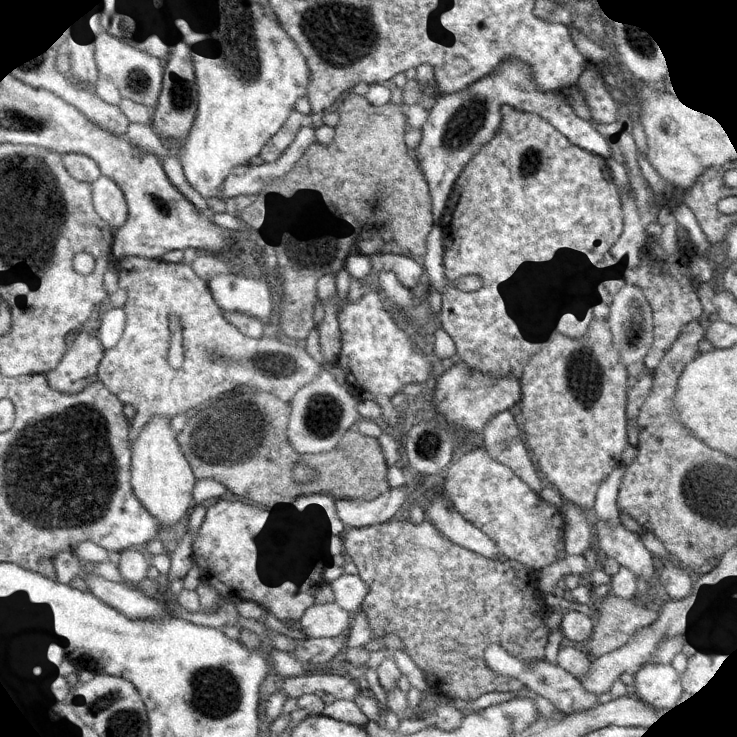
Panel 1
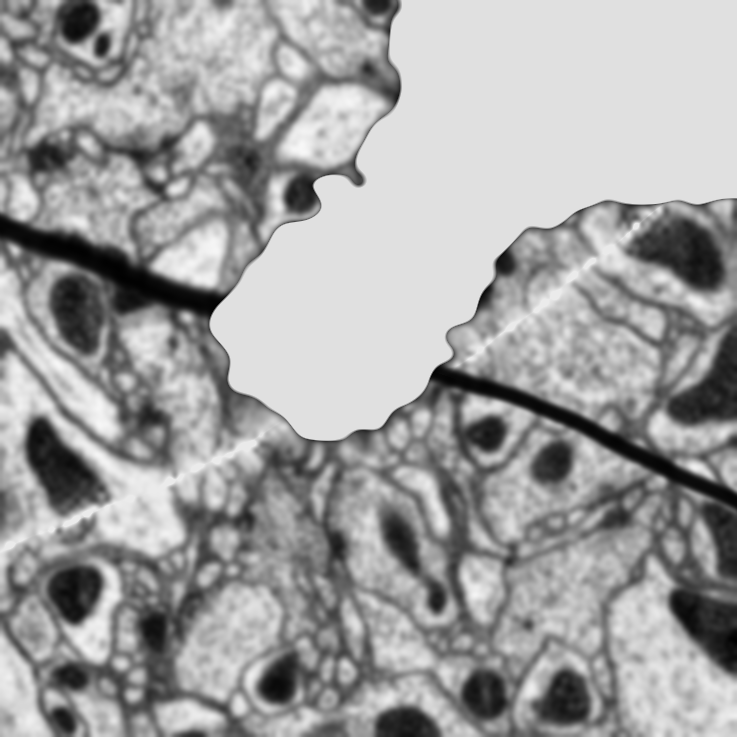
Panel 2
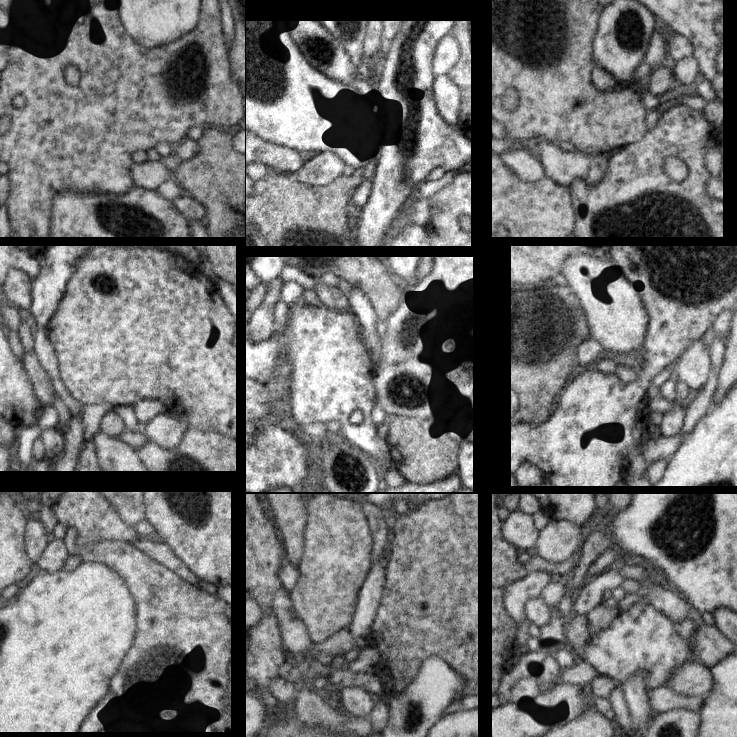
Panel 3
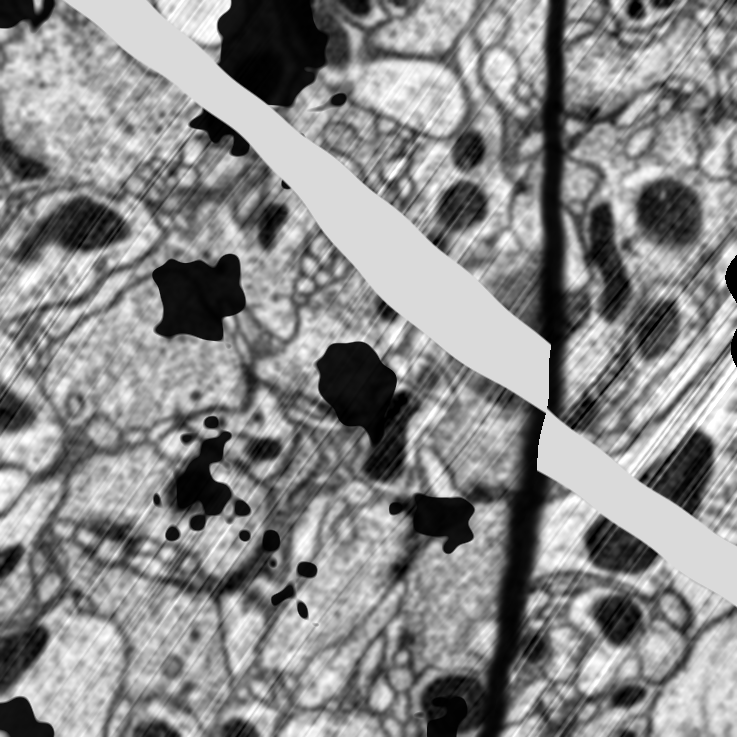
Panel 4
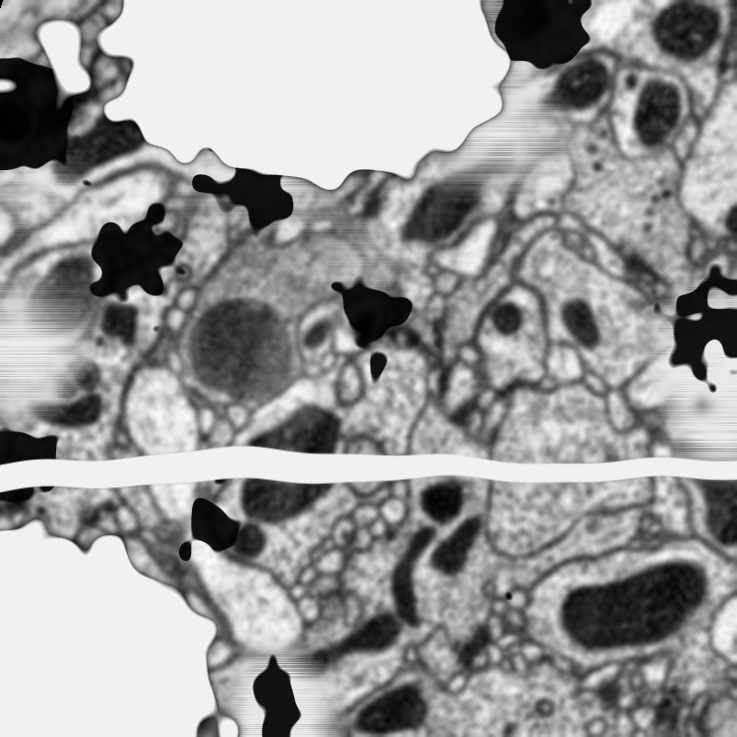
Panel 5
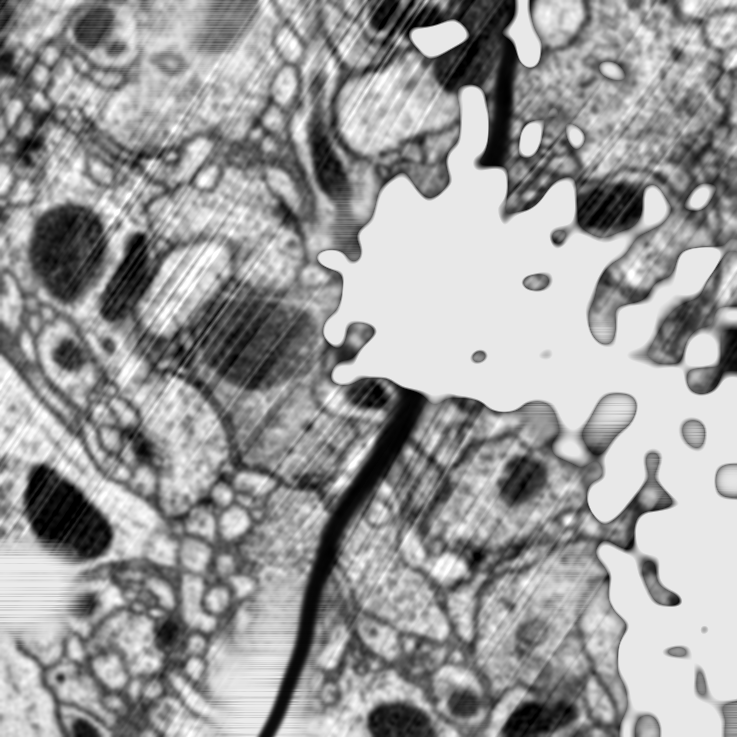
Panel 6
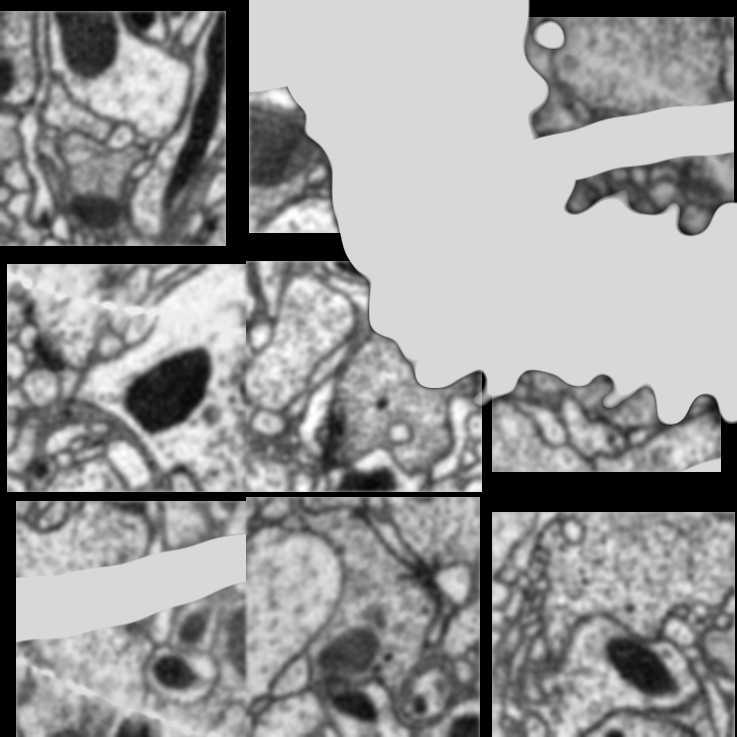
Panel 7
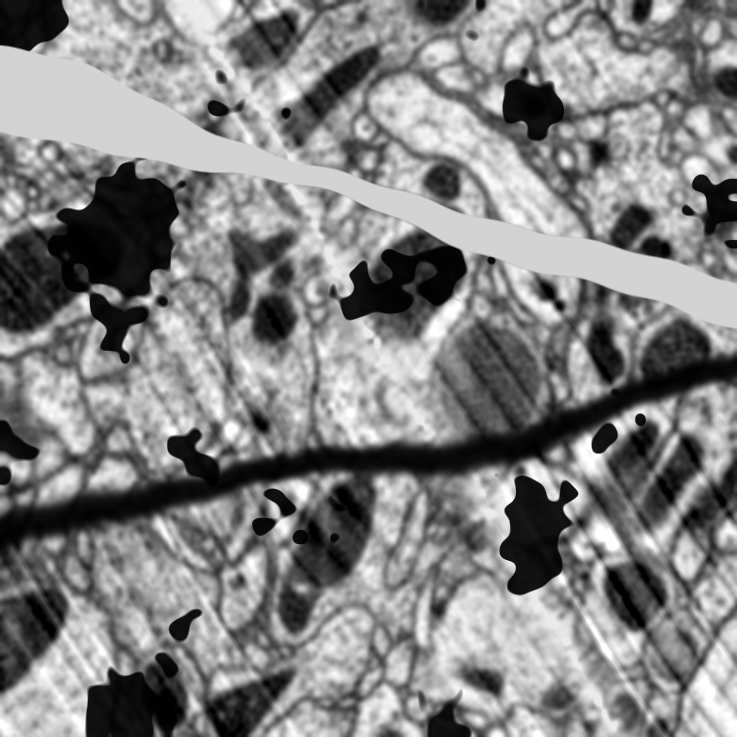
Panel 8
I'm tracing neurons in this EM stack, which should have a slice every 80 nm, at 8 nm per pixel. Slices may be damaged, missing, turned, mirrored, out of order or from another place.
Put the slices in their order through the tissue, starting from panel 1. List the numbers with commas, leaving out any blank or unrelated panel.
1, 3, 7, 6, 4, 2, 5, 8

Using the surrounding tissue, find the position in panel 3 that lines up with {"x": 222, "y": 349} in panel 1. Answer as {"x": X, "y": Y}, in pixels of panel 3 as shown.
{"x": 452, "y": 272}

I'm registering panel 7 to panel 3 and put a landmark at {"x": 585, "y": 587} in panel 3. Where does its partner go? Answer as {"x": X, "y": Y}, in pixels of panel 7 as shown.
{"x": 58, "y": 433}

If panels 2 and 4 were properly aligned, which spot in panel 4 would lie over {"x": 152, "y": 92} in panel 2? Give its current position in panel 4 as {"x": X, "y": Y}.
{"x": 581, "y": 52}

